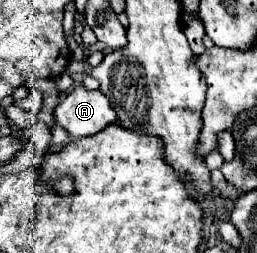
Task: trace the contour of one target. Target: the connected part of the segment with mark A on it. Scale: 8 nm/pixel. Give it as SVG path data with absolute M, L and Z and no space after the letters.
M75 86L53 110L53 118L63 126L71 140L93 136L101 128L117 122L109 100L99 90L85 90Z

